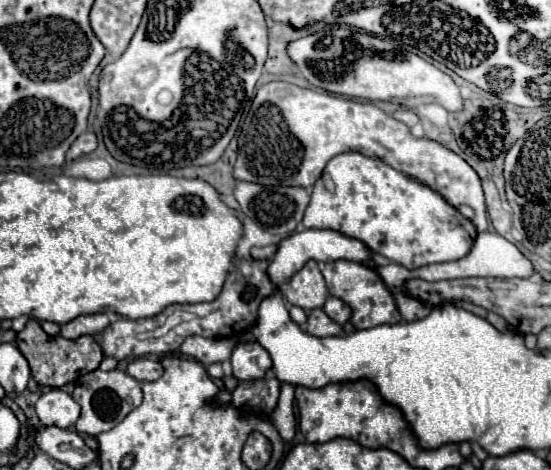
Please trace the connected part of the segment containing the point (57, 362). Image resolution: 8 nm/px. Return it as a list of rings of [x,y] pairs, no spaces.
[[[30,319],[26,327],[20,333],[16,333],[16,345],[30,363],[32,379],[38,385],[48,385],[48,387],[62,387],[70,381],[76,381],[80,375],[98,369],[104,357],[100,345],[92,337],[80,337],[80,339],[64,339],[60,335],[50,337],[36,319]]]

